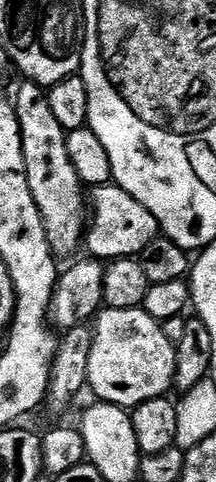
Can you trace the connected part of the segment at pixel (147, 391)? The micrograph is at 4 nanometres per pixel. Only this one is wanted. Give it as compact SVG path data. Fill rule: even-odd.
M102 308L91 325L91 355L85 364L88 388L98 402L132 411L174 388L177 346L167 339L162 322L140 309Z

